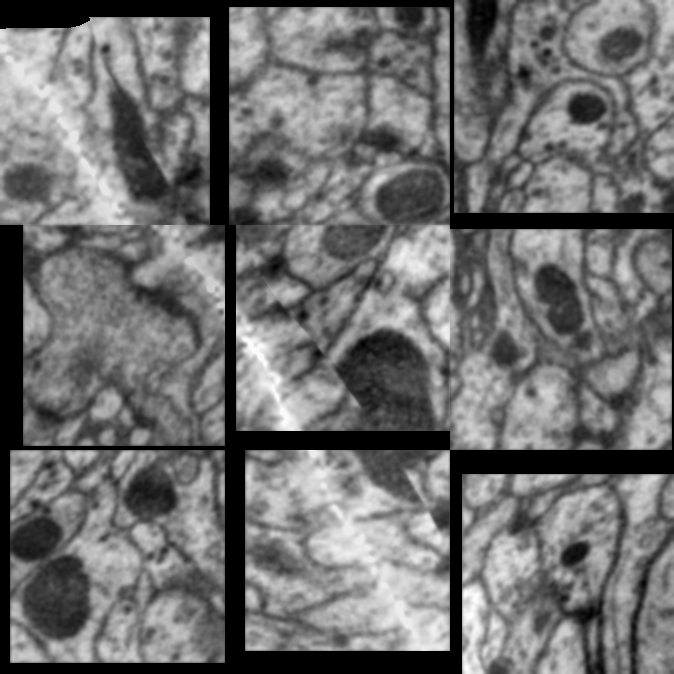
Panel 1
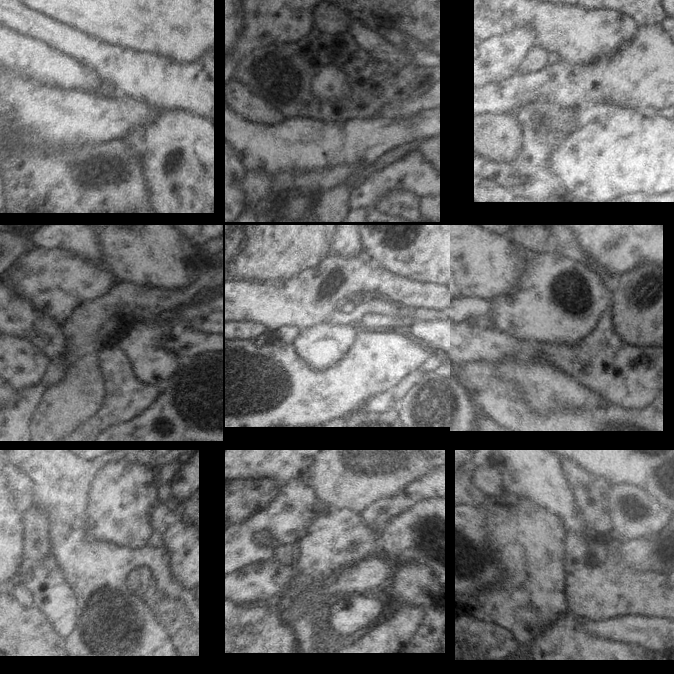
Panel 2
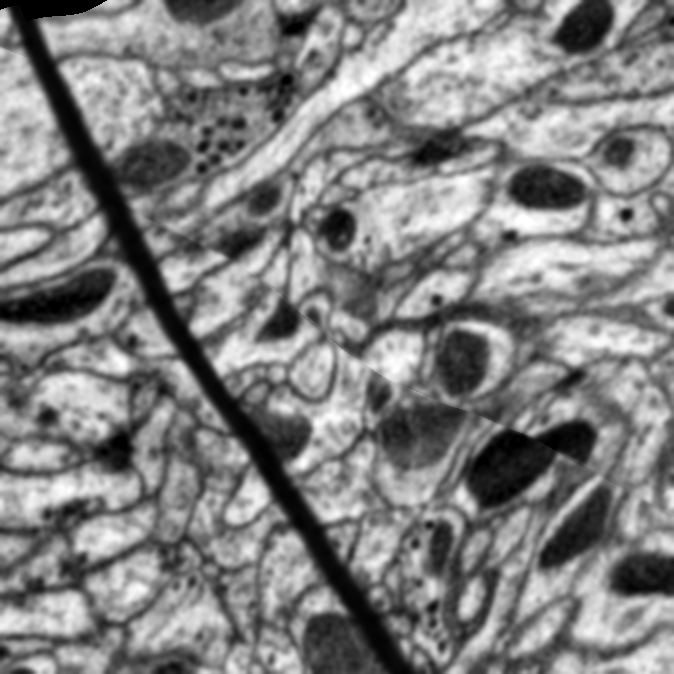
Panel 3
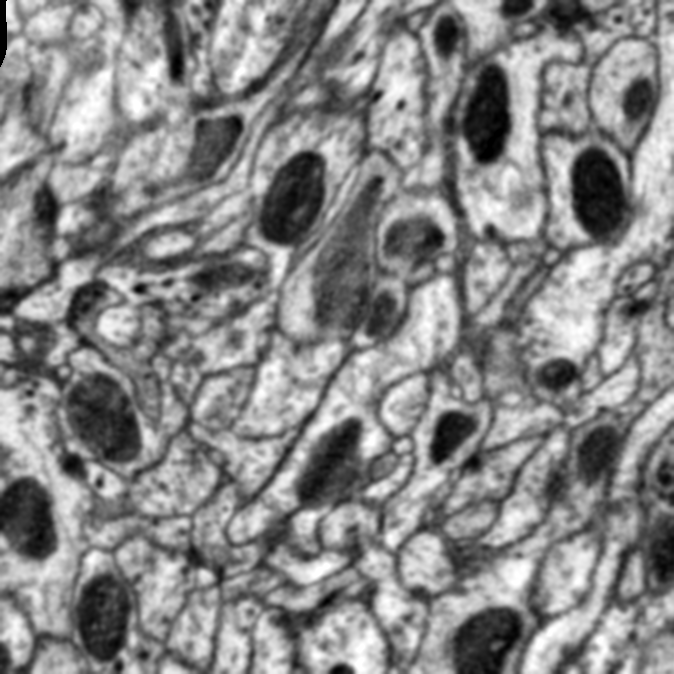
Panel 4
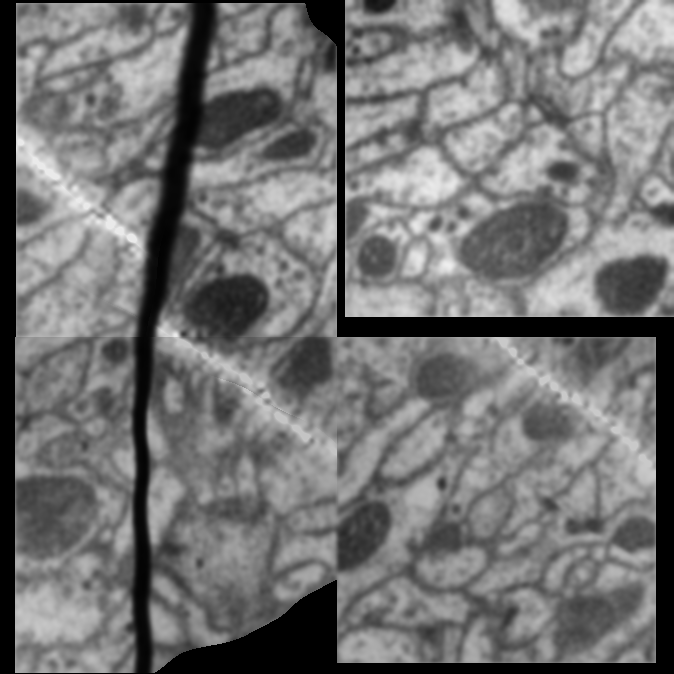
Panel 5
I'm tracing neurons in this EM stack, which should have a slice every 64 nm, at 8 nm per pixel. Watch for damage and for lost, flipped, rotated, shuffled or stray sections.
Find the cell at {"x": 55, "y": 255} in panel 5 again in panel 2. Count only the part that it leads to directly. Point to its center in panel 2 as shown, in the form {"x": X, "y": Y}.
{"x": 323, "y": 343}

